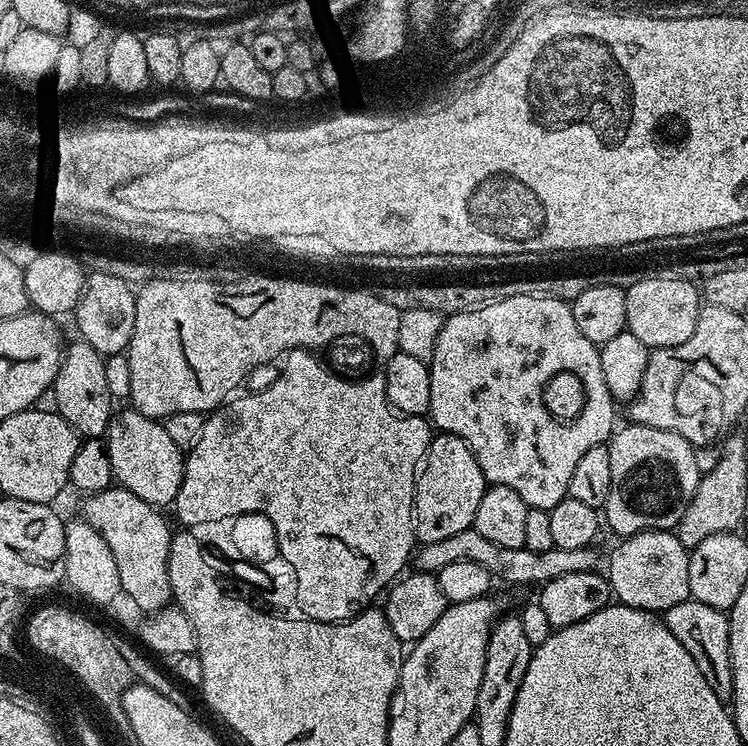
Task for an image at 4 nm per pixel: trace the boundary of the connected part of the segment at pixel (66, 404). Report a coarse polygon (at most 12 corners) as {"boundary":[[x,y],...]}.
{"boundary":[[84,340],[63,349],[56,410],[81,438],[114,415],[105,357]]}

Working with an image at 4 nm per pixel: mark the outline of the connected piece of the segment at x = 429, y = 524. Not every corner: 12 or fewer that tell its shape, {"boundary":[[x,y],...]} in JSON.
{"boundary":[[433,435],[414,482],[421,545],[472,527],[486,481],[470,446]]}

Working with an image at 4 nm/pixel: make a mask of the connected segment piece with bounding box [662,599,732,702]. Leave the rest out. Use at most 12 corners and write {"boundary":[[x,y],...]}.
{"boundary":[[688,599],[664,625],[710,690],[732,698],[728,612]]}

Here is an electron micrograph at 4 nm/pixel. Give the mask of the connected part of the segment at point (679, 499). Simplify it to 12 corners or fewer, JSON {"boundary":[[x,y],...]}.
{"boundary":[[629,423],[607,441],[603,519],[620,538],[675,529],[695,447]]}

